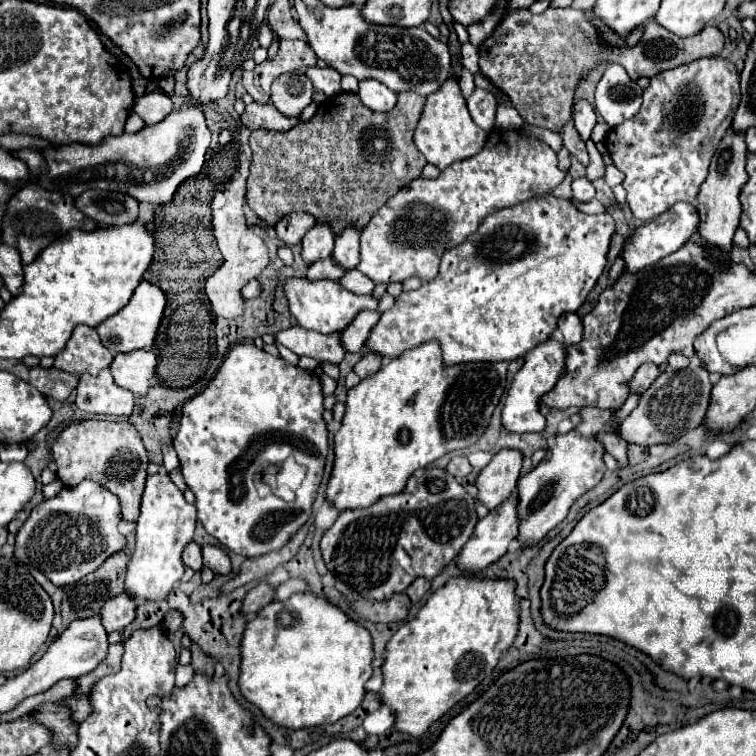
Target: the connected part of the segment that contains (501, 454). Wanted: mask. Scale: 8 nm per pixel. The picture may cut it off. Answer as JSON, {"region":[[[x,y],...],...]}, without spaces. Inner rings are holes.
{"region":[[[500,449],[476,479],[478,499],[488,509],[496,509],[508,499],[518,483],[524,455],[518,449]]]}

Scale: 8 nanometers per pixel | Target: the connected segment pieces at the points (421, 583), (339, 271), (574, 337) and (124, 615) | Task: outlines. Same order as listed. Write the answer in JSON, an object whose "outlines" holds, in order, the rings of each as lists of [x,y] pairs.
{"outlines":[[[[416,579],[416,583],[412,583],[412,587],[408,587],[408,595],[412,599],[412,603],[418,603],[424,599],[424,595],[430,591],[430,581],[428,579]]],[[[322,259],[322,261],[316,261],[314,265],[308,267],[308,279],[310,281],[318,281],[318,279],[330,279],[330,277],[340,277],[344,275],[344,269],[342,267],[336,267],[334,259]]],[[[564,315],[558,323],[558,331],[562,333],[562,341],[566,345],[576,345],[582,341],[582,321],[578,315]]],[[[124,591],[124,593],[108,599],[104,603],[104,607],[100,609],[100,615],[104,619],[104,627],[108,633],[124,629],[136,617],[136,599]]]]}

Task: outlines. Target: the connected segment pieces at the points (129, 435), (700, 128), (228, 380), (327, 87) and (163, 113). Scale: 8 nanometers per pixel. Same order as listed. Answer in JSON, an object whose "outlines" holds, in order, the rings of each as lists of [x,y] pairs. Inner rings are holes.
{"outlines":[[[[76,421],[60,433],[52,453],[58,465],[58,475],[66,487],[76,487],[82,479],[94,479],[120,497],[124,521],[138,519],[140,497],[146,483],[148,455],[138,431],[128,421]]],[[[708,57],[698,59],[650,79],[650,85],[644,89],[642,95],[644,103],[640,111],[628,119],[624,125],[612,129],[606,137],[606,149],[614,161],[614,165],[626,175],[622,187],[628,191],[628,205],[636,219],[650,221],[652,217],[662,215],[678,201],[696,203],[700,185],[708,175],[708,165],[712,155],[716,153],[716,145],[722,133],[722,127],[730,127],[730,121],[740,103],[740,75],[736,65],[722,59],[722,57]]],[[[236,343],[228,351],[208,389],[184,405],[180,431],[174,437],[180,469],[188,487],[196,495],[194,505],[204,529],[230,551],[244,557],[260,557],[278,551],[310,519],[328,457],[328,431],[322,419],[322,399],[320,377],[316,373],[292,367],[284,359],[258,349],[254,343]],[[288,455],[294,455],[294,459],[306,469],[306,481],[302,483],[302,489],[296,491],[296,499],[286,503],[272,495],[260,497],[254,487],[254,475],[258,475],[268,463],[282,463]]],[[[312,67],[312,69],[306,71],[306,75],[308,75],[308,79],[314,83],[314,87],[316,87],[318,91],[326,93],[328,97],[338,95],[338,93],[342,91],[342,87],[340,87],[340,79],[342,79],[342,77],[340,77],[338,71],[332,71],[332,69],[328,69],[328,67],[324,67],[324,69]]],[[[148,93],[134,103],[134,113],[138,113],[146,125],[158,125],[172,113],[174,105],[166,93]]]]}

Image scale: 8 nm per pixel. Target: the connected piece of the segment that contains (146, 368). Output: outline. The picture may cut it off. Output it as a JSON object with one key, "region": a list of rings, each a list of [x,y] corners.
{"region":[[[132,351],[132,355],[116,355],[110,371],[122,389],[142,397],[156,381],[156,365],[158,359],[152,351]]]}

